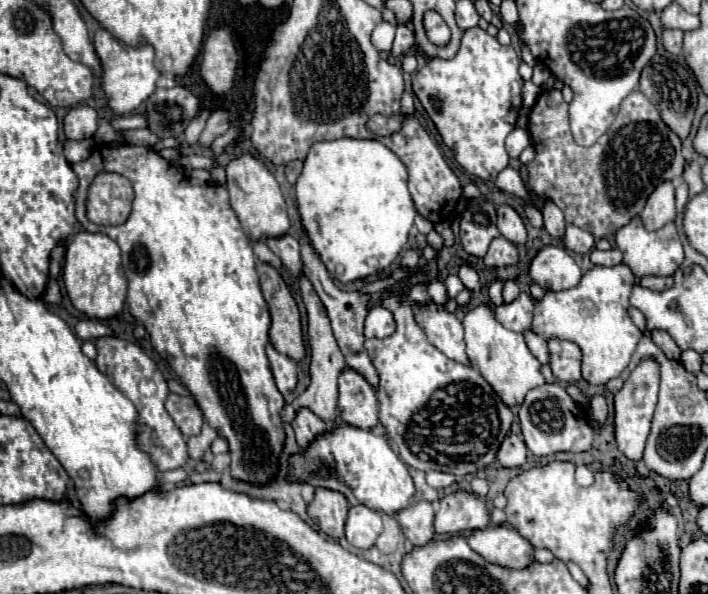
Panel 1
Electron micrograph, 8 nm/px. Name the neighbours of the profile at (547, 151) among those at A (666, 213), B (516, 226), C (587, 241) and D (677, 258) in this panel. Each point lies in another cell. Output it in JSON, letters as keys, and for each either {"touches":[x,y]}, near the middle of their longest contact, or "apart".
{"A":{"touches":[652,191]},"B":"apart","C":{"touches":[582,230]},"D":{"touches":[626,223]}}

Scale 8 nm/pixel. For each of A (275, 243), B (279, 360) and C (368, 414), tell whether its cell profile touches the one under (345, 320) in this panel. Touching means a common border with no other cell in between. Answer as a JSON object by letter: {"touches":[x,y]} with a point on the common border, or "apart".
{"A":{"touches":[300,255]},"B":"apart","C":{"touches":[361,374]}}

